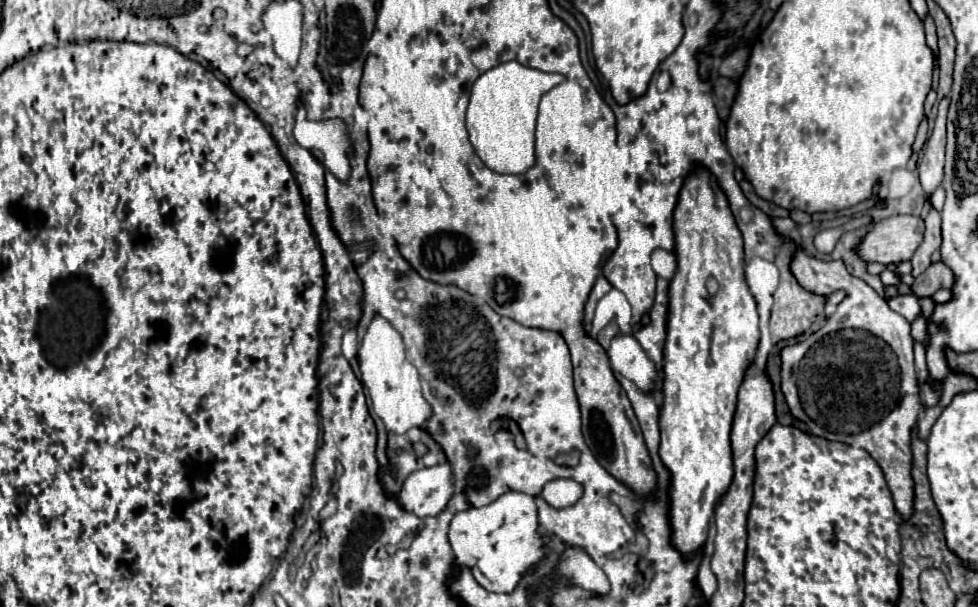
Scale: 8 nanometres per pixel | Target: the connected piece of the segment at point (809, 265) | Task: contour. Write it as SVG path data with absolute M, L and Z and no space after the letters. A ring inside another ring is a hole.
M802 248L796 252L792 264L792 274L796 280L814 294L832 294L836 290L846 290L846 298L838 304L834 312L834 322L826 322L820 330L806 336L804 342L788 346L782 350L782 392L790 406L794 418L804 422L814 436L844 442L854 448L866 450L882 468L886 484L892 492L896 510L902 520L912 512L914 482L910 480L910 428L914 428L920 410L920 390L914 368L910 322L890 310L888 302L872 290L864 280L850 276L842 260L822 262L808 256Z

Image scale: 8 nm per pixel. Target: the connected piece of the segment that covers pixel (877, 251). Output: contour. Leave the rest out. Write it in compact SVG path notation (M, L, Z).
M892 216L874 224L874 228L866 234L864 242L860 244L858 254L866 262L880 262L884 266L900 264L912 258L922 240L924 240L924 220L920 216Z

